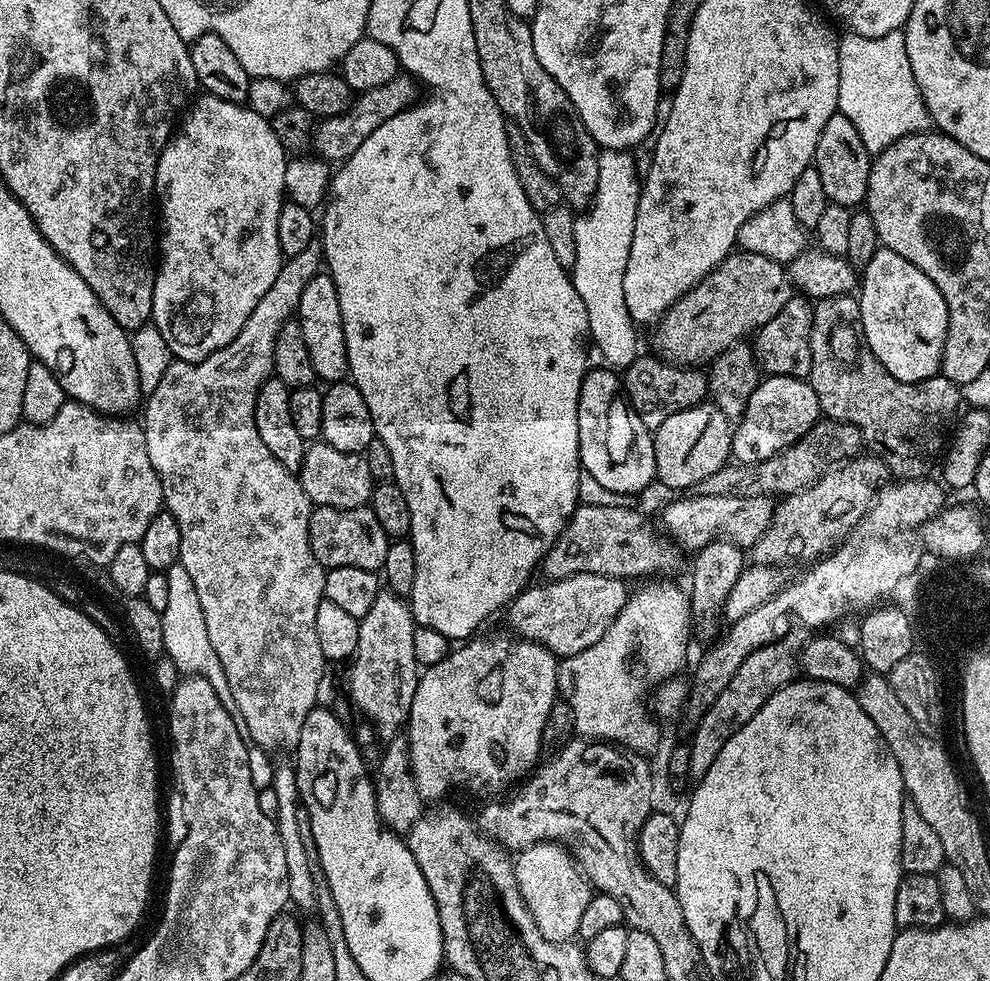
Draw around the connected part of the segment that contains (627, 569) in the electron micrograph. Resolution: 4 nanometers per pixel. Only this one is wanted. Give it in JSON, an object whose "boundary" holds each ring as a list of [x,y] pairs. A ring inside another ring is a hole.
{"boundary":[[[625,505],[577,506],[554,546],[544,555],[545,577],[553,581],[576,574],[600,574],[632,582],[635,576],[676,572],[683,564],[685,567],[686,556],[680,545],[667,535],[656,533],[642,513],[631,512],[629,508]]]}

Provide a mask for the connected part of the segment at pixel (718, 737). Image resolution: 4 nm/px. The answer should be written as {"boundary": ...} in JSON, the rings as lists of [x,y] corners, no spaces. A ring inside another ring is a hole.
{"boundary":[[[788,643],[764,644],[758,650],[754,650],[754,654],[750,654],[750,658],[746,658],[742,666],[738,666],[734,678],[730,678],[730,686],[726,686],[726,690],[722,690],[718,698],[714,698],[714,706],[710,706],[710,710],[706,710],[706,714],[702,714],[702,718],[691,729],[692,740],[690,739],[688,748],[690,750],[689,766],[693,777],[704,776],[706,770],[714,766],[714,758],[722,754],[722,746],[730,742],[733,734],[742,726],[746,726],[746,722],[754,718],[758,709],[775,692],[797,679],[798,648],[797,645]]]}

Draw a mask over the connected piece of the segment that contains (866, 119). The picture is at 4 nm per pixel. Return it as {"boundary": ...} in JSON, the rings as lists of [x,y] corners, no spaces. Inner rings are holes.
{"boundary":[[[903,31],[882,34],[882,38],[844,34],[839,41],[838,110],[850,118],[868,153],[878,154],[898,138],[925,131],[930,124],[928,111],[910,70]]]}

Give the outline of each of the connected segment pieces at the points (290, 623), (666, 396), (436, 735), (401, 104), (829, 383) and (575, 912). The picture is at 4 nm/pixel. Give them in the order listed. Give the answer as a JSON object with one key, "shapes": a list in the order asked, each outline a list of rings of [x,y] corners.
{"shapes":[[[[316,242],[306,246],[306,250],[302,250],[302,254],[287,257],[281,263],[278,278],[274,278],[270,290],[266,290],[266,294],[262,294],[258,306],[254,306],[250,318],[246,318],[246,326],[242,326],[242,330],[238,330],[238,338],[234,338],[234,342],[222,346],[222,350],[214,350],[214,354],[202,358],[197,364],[191,364],[188,360],[173,359],[166,374],[162,374],[162,382],[158,382],[158,387],[153,392],[147,393],[142,404],[146,450],[150,454],[150,462],[154,462],[154,470],[162,482],[164,508],[172,515],[174,522],[178,522],[178,530],[182,530],[182,546],[178,562],[186,568],[194,588],[197,590],[202,617],[206,622],[207,637],[210,638],[214,653],[222,664],[222,670],[225,671],[232,700],[238,706],[243,721],[246,722],[247,739],[255,747],[264,749],[268,754],[274,753],[275,748],[295,749],[296,743],[300,740],[302,722],[306,718],[306,714],[310,714],[310,710],[317,707],[318,704],[316,695],[319,694],[320,683],[324,680],[326,661],[322,654],[322,646],[318,646],[318,630],[314,630],[314,617],[318,614],[321,600],[324,599],[326,569],[323,564],[318,562],[318,558],[314,558],[308,541],[308,523],[314,507],[312,500],[306,498],[306,490],[302,490],[299,475],[286,470],[286,466],[282,466],[282,462],[278,462],[278,458],[274,458],[274,454],[270,454],[270,449],[264,445],[262,438],[258,438],[258,426],[254,422],[254,406],[258,398],[258,390],[264,385],[264,381],[273,375],[272,359],[278,330],[282,330],[284,323],[296,316],[296,307],[302,298],[302,290],[306,290],[306,282],[310,282],[310,278],[314,278],[321,268],[322,249]]],[[[637,355],[636,361],[622,372],[624,394],[628,404],[642,418],[642,426],[654,430],[670,418],[670,414],[678,414],[682,410],[692,408],[695,404],[705,403],[708,391],[708,377],[699,367],[681,366],[671,363],[659,355]]],[[[512,634],[505,635],[492,636],[489,640],[469,639],[467,642],[453,647],[449,651],[448,656],[442,658],[442,662],[438,662],[429,668],[424,668],[420,673],[420,681],[414,690],[414,702],[410,706],[410,714],[408,715],[406,739],[412,773],[416,779],[418,790],[425,801],[440,800],[451,788],[464,788],[467,784],[472,788],[504,788],[507,784],[513,783],[512,785],[515,785],[521,778],[527,777],[537,767],[538,761],[541,759],[540,752],[542,753],[542,745],[544,743],[542,730],[546,726],[546,718],[550,714],[553,701],[558,696],[556,686],[558,660],[550,650],[540,644],[536,644],[534,641],[517,639]]],[[[397,74],[393,80],[386,82],[386,86],[374,86],[370,90],[359,93],[353,99],[352,105],[341,116],[323,117],[315,125],[315,155],[320,160],[327,162],[348,160],[350,154],[354,154],[354,150],[358,150],[358,146],[362,146],[362,142],[366,142],[366,138],[370,138],[370,134],[374,134],[374,130],[378,130],[378,126],[382,126],[382,122],[390,122],[390,118],[394,118],[394,114],[402,114],[407,108],[417,103],[416,88],[418,89],[418,84],[413,77],[407,74]]],[[[855,295],[831,296],[815,301],[810,330],[812,365],[807,379],[814,394],[818,394],[820,411],[829,420],[841,420],[854,425],[862,434],[871,455],[880,457],[880,461],[887,466],[893,477],[900,480],[918,480],[927,477],[931,473],[928,471],[931,470],[932,463],[935,460],[937,463],[938,457],[945,451],[950,429],[961,411],[961,385],[950,382],[942,374],[917,384],[898,382],[898,378],[894,378],[894,374],[890,374],[882,366],[882,362],[874,358],[874,354],[868,349],[868,343],[864,340],[863,331],[855,327],[852,329],[848,324],[840,324],[843,320],[856,322],[859,318],[860,301]]],[[[559,842],[532,844],[515,853],[512,869],[518,890],[534,918],[538,930],[550,942],[566,944],[578,936],[578,922],[590,903],[594,889],[567,847]]]]}

